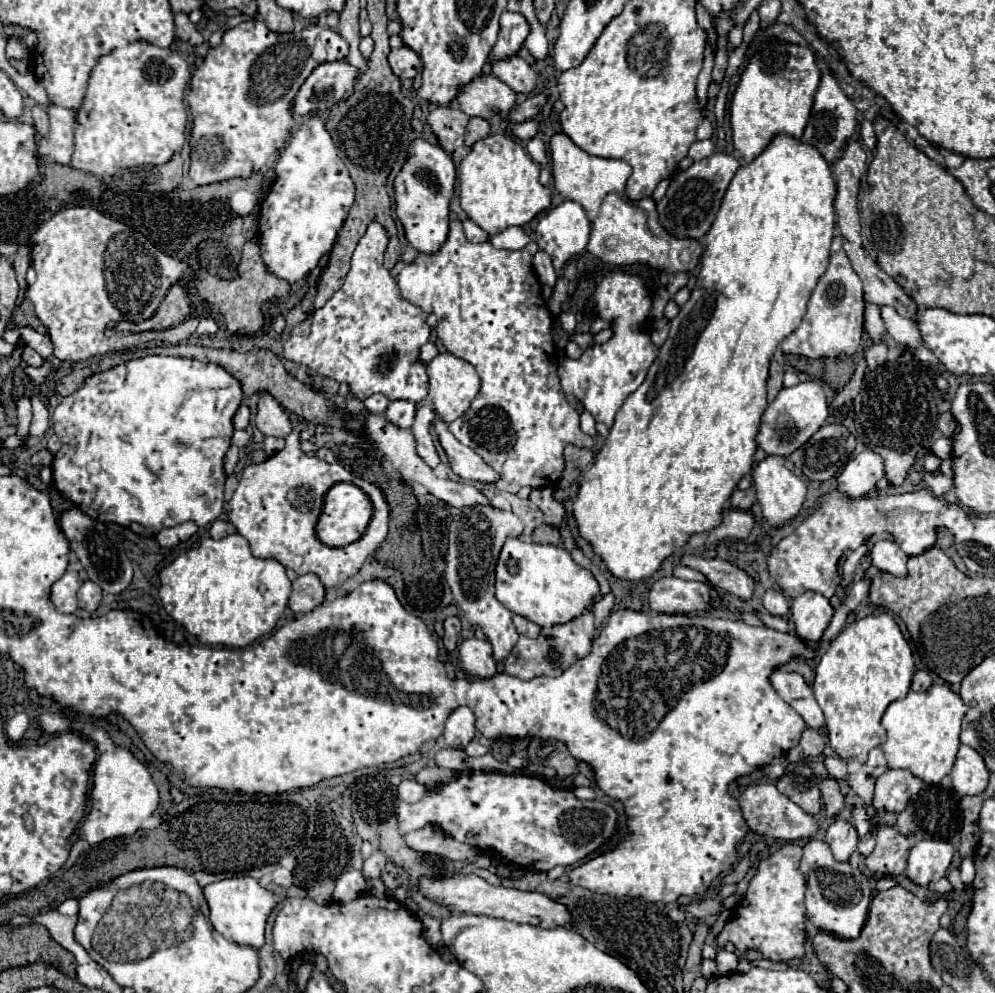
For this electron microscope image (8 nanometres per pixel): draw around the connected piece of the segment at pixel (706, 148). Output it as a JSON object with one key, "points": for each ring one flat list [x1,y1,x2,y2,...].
{"points":[[695,141,691,147,689,147,689,157,693,159,693,161,697,161,697,159,705,159,705,157,709,157,709,155,713,155,715,151,713,151,713,141]]}

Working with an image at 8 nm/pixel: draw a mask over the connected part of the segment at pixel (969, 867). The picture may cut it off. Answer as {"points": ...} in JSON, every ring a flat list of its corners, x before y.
{"points":[[967,855,961,863,961,881,967,887,973,887,973,879,975,879,975,867,973,867,973,857]]}

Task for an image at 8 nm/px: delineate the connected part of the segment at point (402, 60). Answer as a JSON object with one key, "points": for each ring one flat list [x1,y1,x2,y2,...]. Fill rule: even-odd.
{"points":[[407,45,389,53,389,65,399,79,413,79,419,73,419,67,423,67,423,63,419,63,419,55]]}

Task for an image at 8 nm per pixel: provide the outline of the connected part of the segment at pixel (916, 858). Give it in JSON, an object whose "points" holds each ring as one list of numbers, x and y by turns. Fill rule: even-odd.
{"points":[[923,839,915,843,909,851,907,877,923,887,927,887,931,881,939,881,947,875,953,853,955,849,949,841]]}

